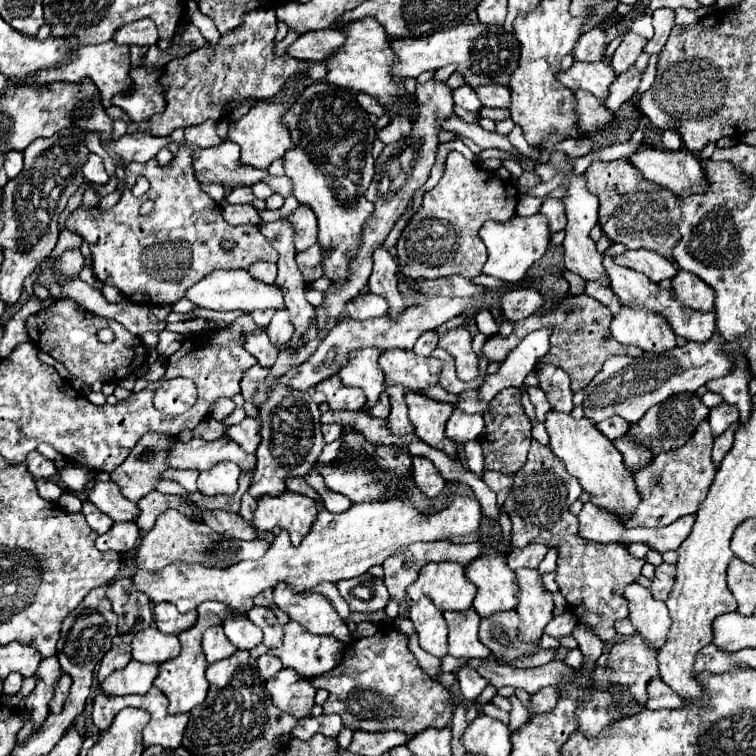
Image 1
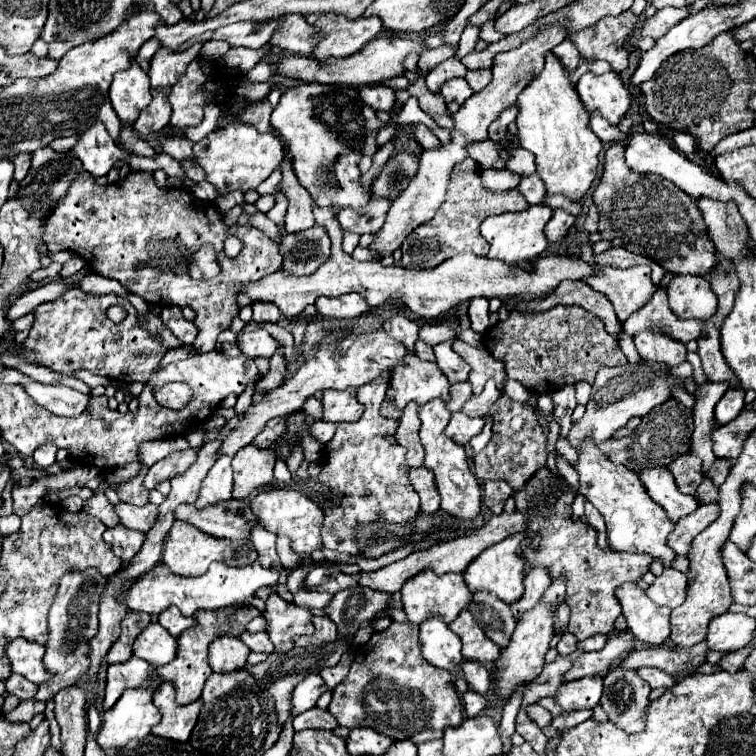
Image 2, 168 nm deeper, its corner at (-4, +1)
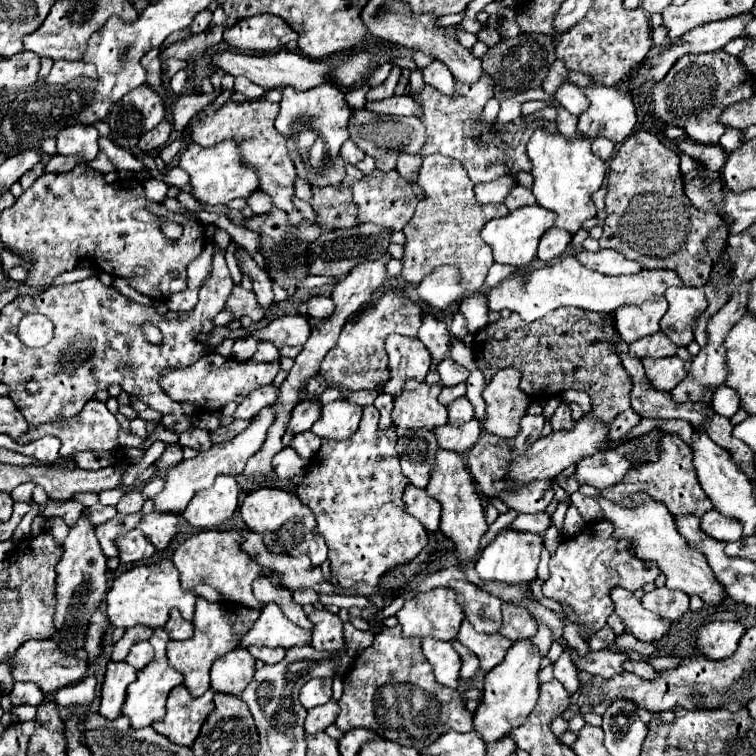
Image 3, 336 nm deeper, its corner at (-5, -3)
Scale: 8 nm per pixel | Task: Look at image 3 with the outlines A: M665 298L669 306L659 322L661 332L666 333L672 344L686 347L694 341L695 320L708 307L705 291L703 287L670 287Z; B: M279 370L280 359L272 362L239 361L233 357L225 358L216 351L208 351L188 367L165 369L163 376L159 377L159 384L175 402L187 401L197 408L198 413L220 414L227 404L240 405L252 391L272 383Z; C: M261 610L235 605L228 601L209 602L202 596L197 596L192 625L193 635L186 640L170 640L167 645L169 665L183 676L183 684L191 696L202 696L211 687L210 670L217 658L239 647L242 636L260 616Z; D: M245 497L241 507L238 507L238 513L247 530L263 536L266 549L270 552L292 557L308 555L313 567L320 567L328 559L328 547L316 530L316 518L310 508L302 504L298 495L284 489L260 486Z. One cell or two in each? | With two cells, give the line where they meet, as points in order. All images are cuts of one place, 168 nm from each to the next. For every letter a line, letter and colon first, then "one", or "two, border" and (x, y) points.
A: one
B: one
C: one
D: one

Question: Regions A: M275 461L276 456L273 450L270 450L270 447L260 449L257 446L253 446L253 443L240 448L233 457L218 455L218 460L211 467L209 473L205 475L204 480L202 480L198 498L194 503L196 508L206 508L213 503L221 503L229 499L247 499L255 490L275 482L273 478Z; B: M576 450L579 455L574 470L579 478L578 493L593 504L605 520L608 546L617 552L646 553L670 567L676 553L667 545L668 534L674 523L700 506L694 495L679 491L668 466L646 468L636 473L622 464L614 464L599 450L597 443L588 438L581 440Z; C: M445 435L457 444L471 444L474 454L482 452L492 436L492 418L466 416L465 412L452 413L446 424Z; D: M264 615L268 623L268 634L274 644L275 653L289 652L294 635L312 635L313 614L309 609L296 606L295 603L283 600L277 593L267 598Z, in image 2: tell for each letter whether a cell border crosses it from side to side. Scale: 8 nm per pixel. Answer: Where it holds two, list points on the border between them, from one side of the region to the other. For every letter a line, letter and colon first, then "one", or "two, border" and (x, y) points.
A: two, border (232, 457), (232, 478), (232, 498)
B: two, border (638, 473), (638, 480), (641, 485), (664, 509), (665, 514), (673, 523)
C: two, border (486, 417), (482, 428), (467, 442)
D: one

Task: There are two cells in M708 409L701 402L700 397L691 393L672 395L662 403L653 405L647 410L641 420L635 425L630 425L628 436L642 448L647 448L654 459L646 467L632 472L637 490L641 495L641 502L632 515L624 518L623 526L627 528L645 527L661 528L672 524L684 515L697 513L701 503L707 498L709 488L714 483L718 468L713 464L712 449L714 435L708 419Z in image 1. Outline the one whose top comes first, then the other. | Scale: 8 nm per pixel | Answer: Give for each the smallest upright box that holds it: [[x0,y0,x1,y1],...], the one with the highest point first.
[[628,394,710,456],[624,418,718,528]]

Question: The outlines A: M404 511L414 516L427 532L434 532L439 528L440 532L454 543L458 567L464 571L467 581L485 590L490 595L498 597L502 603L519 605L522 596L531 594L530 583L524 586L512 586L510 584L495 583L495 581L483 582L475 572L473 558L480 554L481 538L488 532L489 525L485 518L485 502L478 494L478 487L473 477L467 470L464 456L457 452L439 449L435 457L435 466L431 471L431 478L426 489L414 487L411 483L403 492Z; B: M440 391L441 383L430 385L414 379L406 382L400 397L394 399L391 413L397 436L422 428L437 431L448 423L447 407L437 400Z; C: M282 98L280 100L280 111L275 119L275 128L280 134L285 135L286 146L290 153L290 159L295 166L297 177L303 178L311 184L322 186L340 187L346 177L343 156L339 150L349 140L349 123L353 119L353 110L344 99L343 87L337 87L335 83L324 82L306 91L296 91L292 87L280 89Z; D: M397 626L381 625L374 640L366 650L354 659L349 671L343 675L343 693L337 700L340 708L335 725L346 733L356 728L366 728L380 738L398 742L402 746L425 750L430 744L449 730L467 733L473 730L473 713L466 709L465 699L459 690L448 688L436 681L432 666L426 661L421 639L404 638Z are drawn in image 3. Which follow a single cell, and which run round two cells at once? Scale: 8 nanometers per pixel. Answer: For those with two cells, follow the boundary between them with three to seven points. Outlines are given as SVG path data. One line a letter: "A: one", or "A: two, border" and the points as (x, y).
A: two, border (426, 489), (425, 491), (440, 505), (439, 527)
B: one
C: one
D: one

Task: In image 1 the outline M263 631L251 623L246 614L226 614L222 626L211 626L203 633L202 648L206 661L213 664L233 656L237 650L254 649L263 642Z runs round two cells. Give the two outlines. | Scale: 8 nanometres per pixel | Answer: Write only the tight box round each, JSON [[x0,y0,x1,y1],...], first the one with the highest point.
[[222,610,263,651],[202,626,237,664]]

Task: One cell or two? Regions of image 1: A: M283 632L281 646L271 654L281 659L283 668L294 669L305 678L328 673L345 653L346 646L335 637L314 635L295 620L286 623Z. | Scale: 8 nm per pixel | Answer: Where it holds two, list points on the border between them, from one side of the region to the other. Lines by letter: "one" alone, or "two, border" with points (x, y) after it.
A: one

